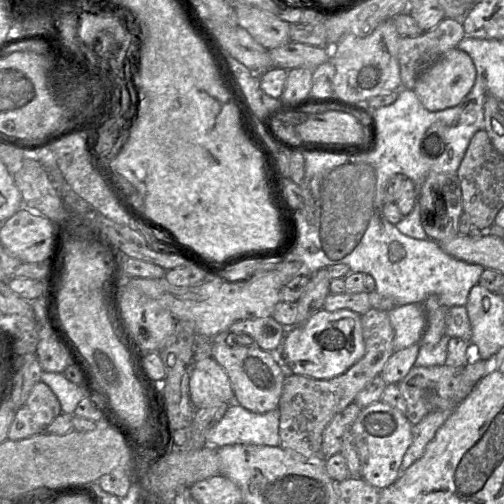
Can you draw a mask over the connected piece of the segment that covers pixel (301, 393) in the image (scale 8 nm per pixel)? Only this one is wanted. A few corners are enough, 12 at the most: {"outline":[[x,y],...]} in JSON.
{"outline":[[388,312],[361,315],[363,357],[328,380],[287,375],[280,446],[322,456],[333,417],[394,353]]}

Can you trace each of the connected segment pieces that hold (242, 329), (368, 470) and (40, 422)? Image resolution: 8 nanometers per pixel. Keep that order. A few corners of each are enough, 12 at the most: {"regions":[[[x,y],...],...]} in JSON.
{"regions":[[[272,316],[239,320],[227,335],[246,335],[265,351],[281,345],[285,327]],[[378,401],[351,426],[361,477],[378,489],[401,474],[412,424]],[[39,381],[16,410],[8,439],[47,433],[61,413],[57,396]]]}

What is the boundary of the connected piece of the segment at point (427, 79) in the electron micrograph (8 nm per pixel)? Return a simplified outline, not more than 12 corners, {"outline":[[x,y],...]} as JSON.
{"outline":[[456,47],[420,73],[413,91],[427,110],[458,105],[476,68]]}

